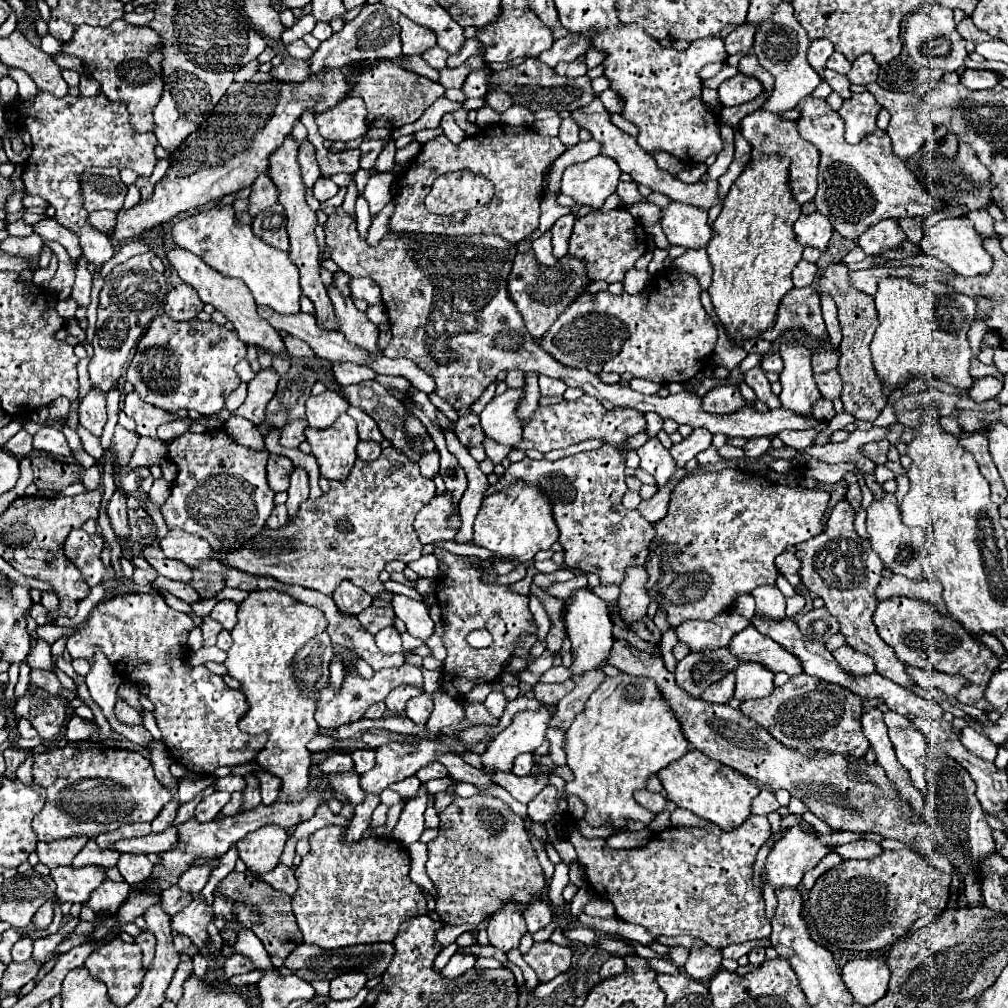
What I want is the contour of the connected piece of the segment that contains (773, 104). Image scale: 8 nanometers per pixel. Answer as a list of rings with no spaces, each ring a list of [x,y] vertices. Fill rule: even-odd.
[[[779,2],[779,6],[773,8],[771,18],[759,24],[759,30],[755,34],[753,42],[753,52],[759,60],[759,64],[773,74],[775,78],[775,90],[771,98],[763,104],[765,110],[769,112],[785,112],[797,106],[797,102],[805,96],[809,96],[819,84],[819,76],[811,70],[807,62],[807,48],[809,48],[809,38],[805,28],[795,20],[793,16],[793,4],[791,2]]]

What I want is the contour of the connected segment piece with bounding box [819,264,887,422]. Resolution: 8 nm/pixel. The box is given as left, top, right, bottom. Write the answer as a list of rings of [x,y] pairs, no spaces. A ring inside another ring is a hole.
[[[833,264],[825,270],[823,278],[819,280],[819,290],[829,292],[839,308],[839,324],[843,330],[843,340],[839,344],[839,372],[843,378],[843,392],[841,392],[841,402],[849,414],[853,414],[857,420],[875,420],[881,410],[887,404],[887,396],[883,392],[881,382],[875,378],[875,368],[871,362],[871,352],[869,344],[873,340],[873,334],[877,330],[877,310],[873,296],[867,296],[859,290],[855,290],[849,284],[849,270],[845,264]]]

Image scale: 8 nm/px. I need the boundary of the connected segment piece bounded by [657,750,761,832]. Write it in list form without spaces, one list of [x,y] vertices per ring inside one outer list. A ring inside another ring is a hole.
[[[689,750],[683,758],[663,768],[657,778],[661,780],[667,798],[673,800],[679,808],[691,810],[695,816],[717,824],[725,832],[735,830],[735,826],[741,826],[751,816],[751,800],[761,792],[761,788],[747,776],[717,760],[707,758],[699,750]]]

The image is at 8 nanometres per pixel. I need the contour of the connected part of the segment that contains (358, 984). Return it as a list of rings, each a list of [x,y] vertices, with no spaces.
[[[343,974],[339,978],[333,978],[331,980],[329,998],[331,1000],[349,1000],[349,998],[355,998],[365,982],[367,982],[365,974]]]

